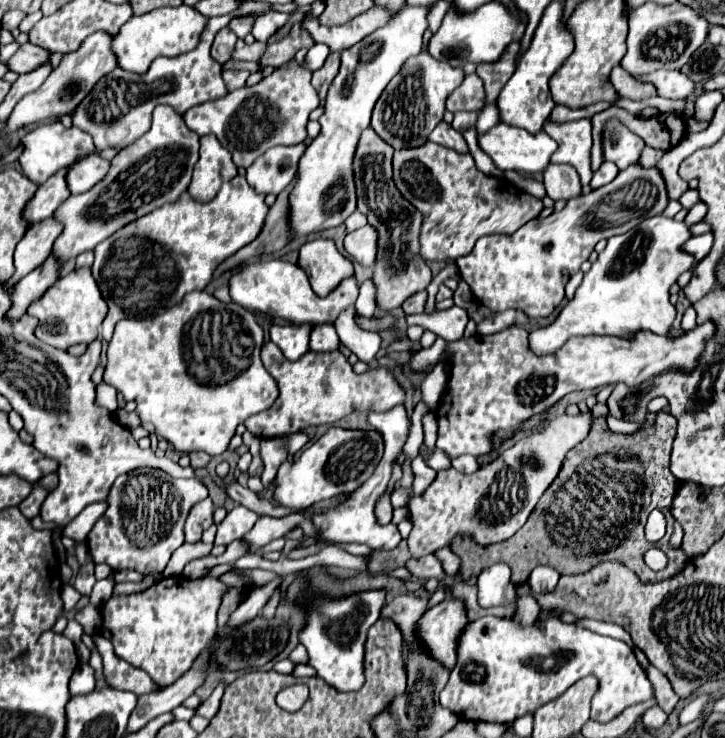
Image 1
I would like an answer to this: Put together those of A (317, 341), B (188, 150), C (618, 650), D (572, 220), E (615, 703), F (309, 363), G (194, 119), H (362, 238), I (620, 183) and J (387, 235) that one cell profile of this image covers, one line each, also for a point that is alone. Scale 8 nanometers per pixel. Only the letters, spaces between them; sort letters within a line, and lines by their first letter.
A
B
C E
D I
F
G
H
J

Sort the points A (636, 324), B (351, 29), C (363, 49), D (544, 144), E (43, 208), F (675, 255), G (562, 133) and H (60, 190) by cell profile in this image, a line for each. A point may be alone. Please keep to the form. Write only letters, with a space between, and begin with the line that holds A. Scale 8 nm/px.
A F
B
C
D
E H
G

